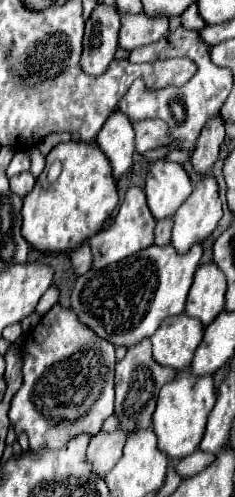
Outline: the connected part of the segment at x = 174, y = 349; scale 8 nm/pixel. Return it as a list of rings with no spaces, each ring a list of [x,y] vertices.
[[[178,314],[166,318],[156,334],[150,338],[152,342],[152,358],[168,368],[184,370],[192,362],[192,356],[202,342],[204,326],[186,314]]]

